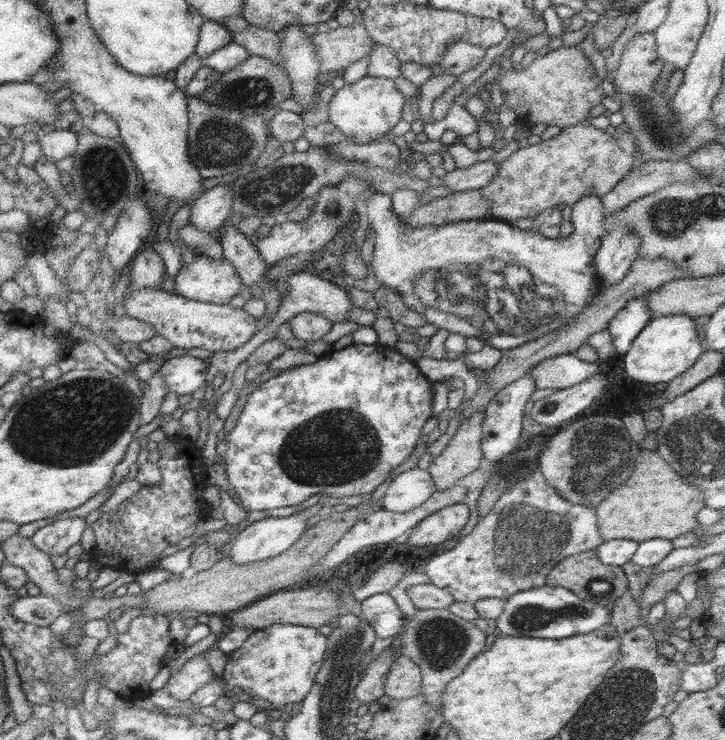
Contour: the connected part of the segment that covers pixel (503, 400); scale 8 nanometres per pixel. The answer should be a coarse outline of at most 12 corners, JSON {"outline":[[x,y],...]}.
{"outline":[[524,373],[488,403],[480,444],[498,464],[524,445],[522,414],[536,390]]}

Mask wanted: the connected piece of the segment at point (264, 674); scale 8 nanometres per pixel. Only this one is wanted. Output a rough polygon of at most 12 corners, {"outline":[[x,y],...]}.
{"outline":[[256,629],[227,655],[230,688],[281,711],[314,686],[327,636]]}

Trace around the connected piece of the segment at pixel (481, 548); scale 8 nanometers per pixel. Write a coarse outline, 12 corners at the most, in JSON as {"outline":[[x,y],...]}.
{"outline":[[537,465],[426,574],[506,601],[603,542]]}

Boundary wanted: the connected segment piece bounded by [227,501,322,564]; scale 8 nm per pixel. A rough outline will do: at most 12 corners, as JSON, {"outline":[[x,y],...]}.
{"outline":[[319,501],[298,515],[264,518],[235,537],[227,558],[247,564],[291,548]]}

